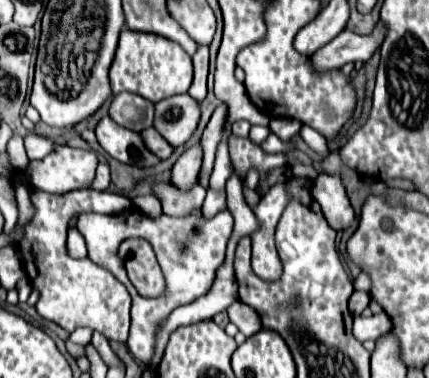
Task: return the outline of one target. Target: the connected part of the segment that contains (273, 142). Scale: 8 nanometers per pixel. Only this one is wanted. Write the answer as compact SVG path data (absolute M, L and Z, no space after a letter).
M269 136L263 144L261 144L261 148L265 150L265 152L295 152L295 144L293 142L283 142L279 136Z

